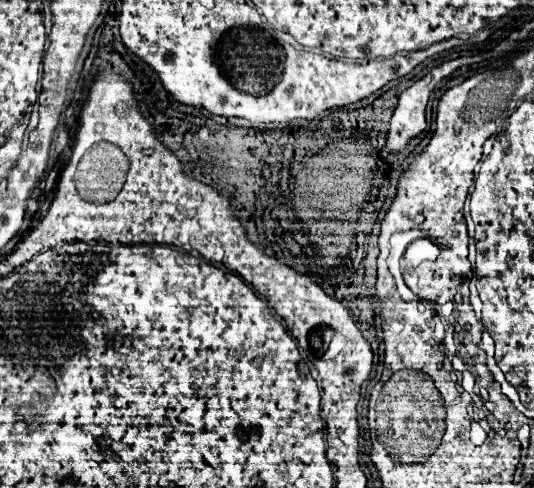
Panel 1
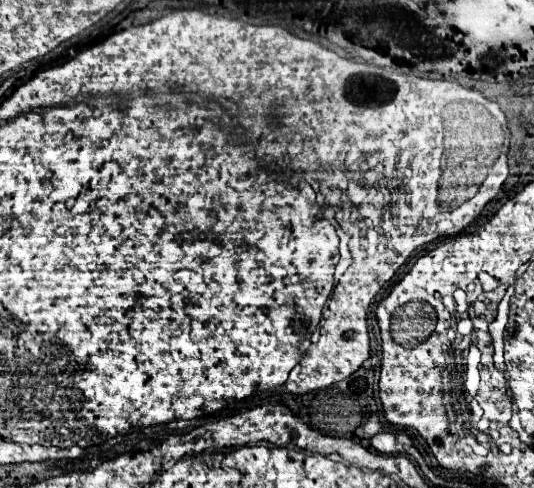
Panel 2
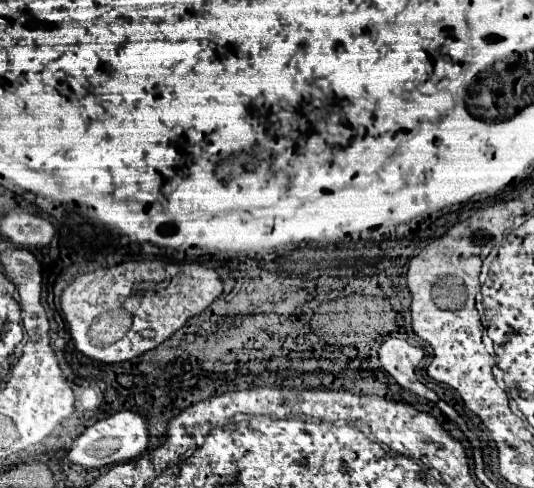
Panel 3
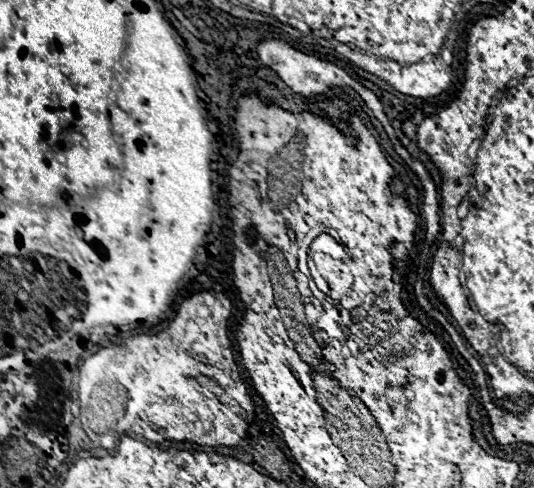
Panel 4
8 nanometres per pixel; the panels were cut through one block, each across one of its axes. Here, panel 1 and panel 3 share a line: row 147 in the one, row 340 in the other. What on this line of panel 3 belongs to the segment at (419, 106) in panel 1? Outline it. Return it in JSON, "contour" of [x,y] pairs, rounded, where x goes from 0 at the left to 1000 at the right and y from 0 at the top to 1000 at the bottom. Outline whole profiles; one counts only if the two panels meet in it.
{"contour":[[[727,693],[712,717],[708,717],[712,742],[719,750],[719,758],[760,799],[809,820],[813,828],[820,828],[828,836],[828,820],[805,799],[798,795],[790,783],[783,783],[779,756],[794,734],[794,719],[783,709],[772,709],[768,701],[753,697],[753,693]]]}

